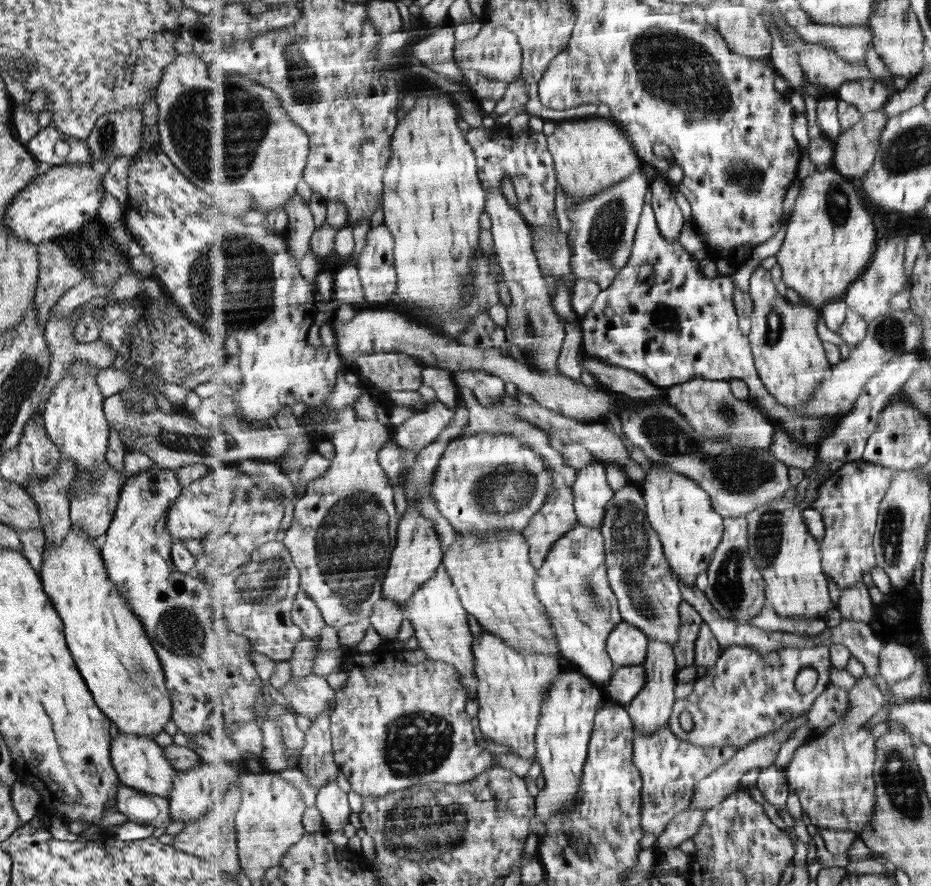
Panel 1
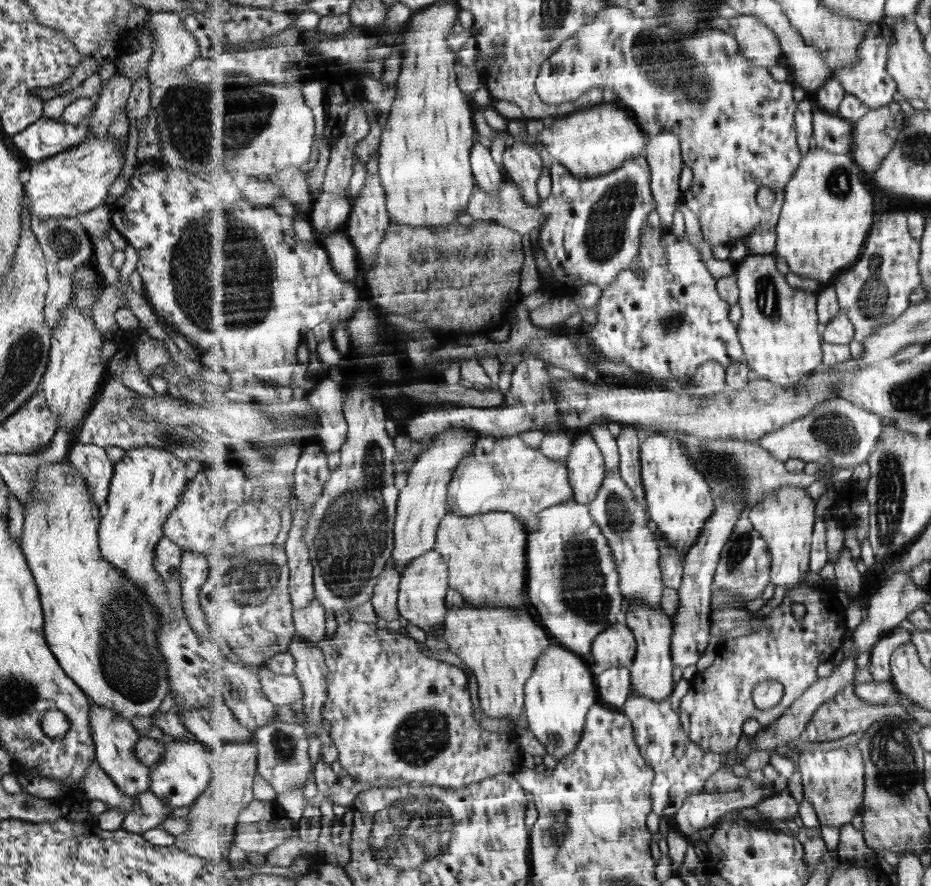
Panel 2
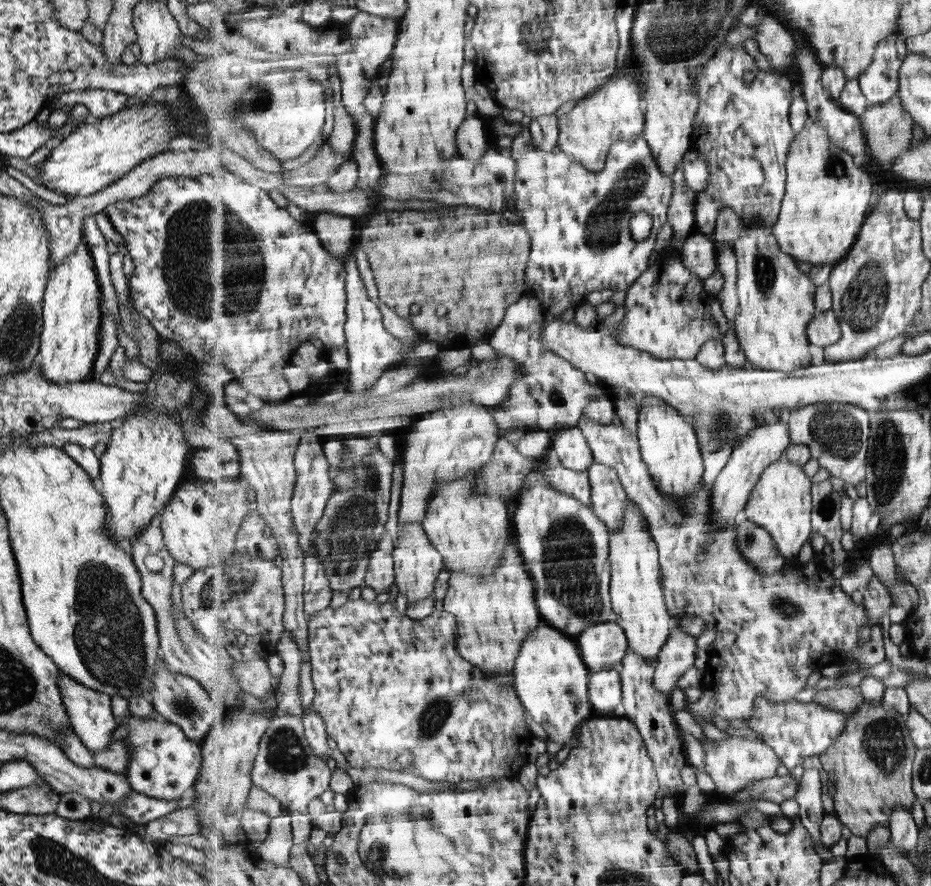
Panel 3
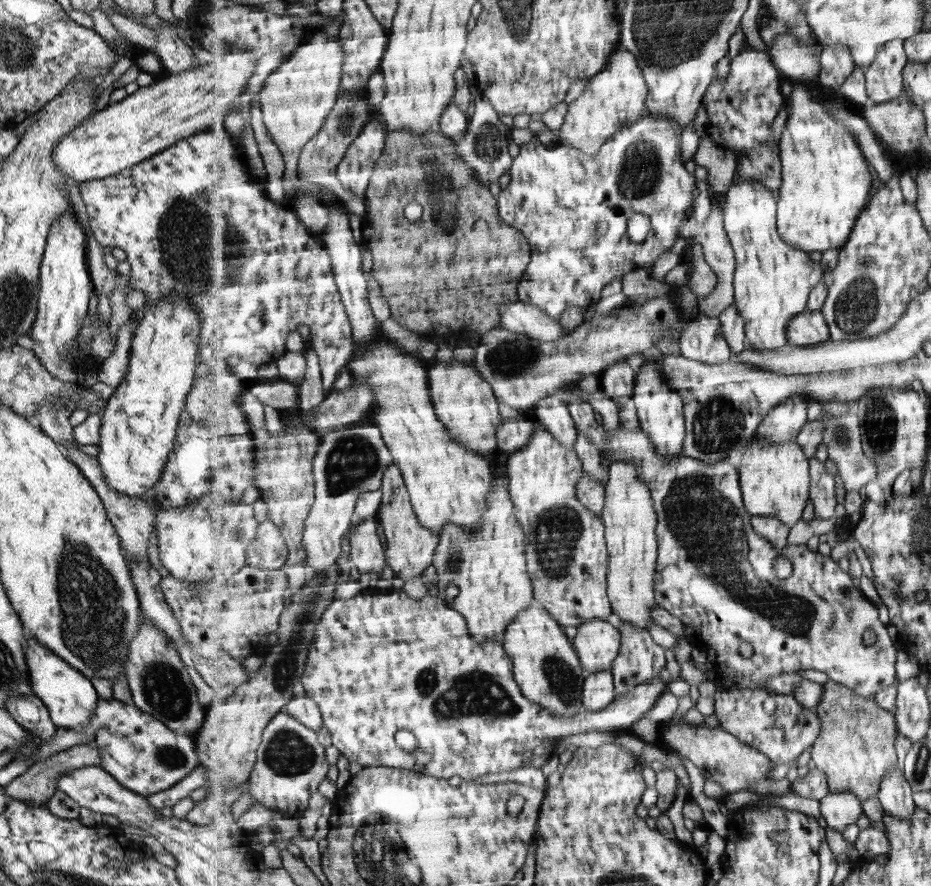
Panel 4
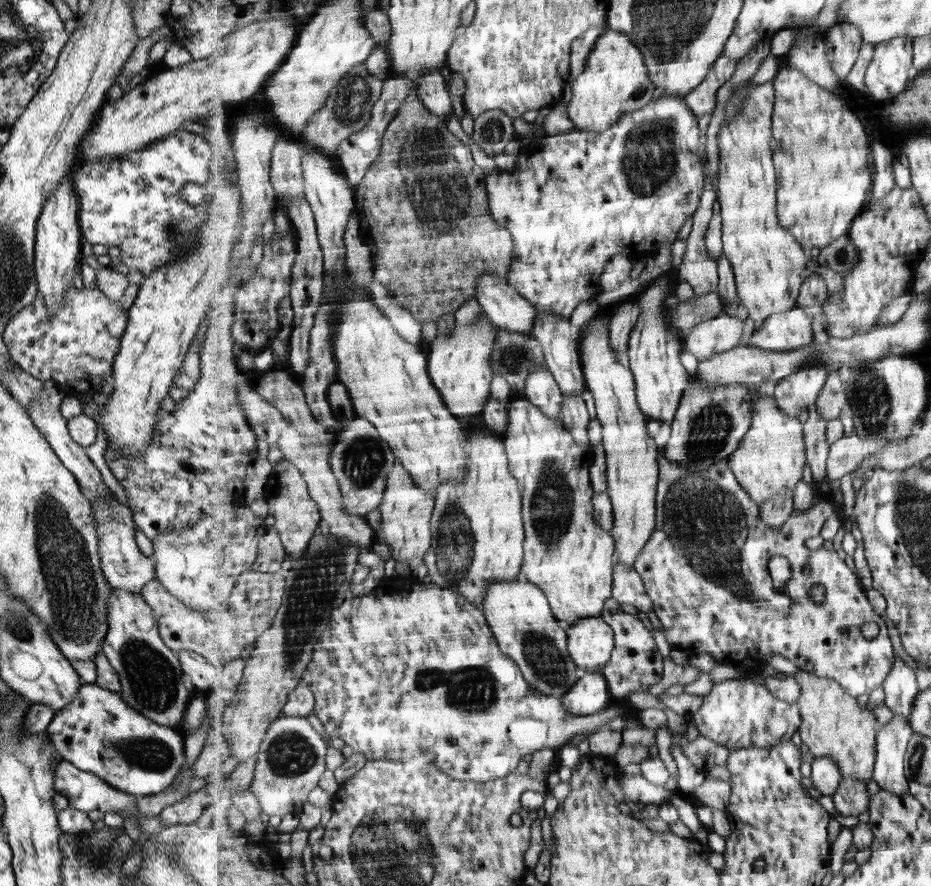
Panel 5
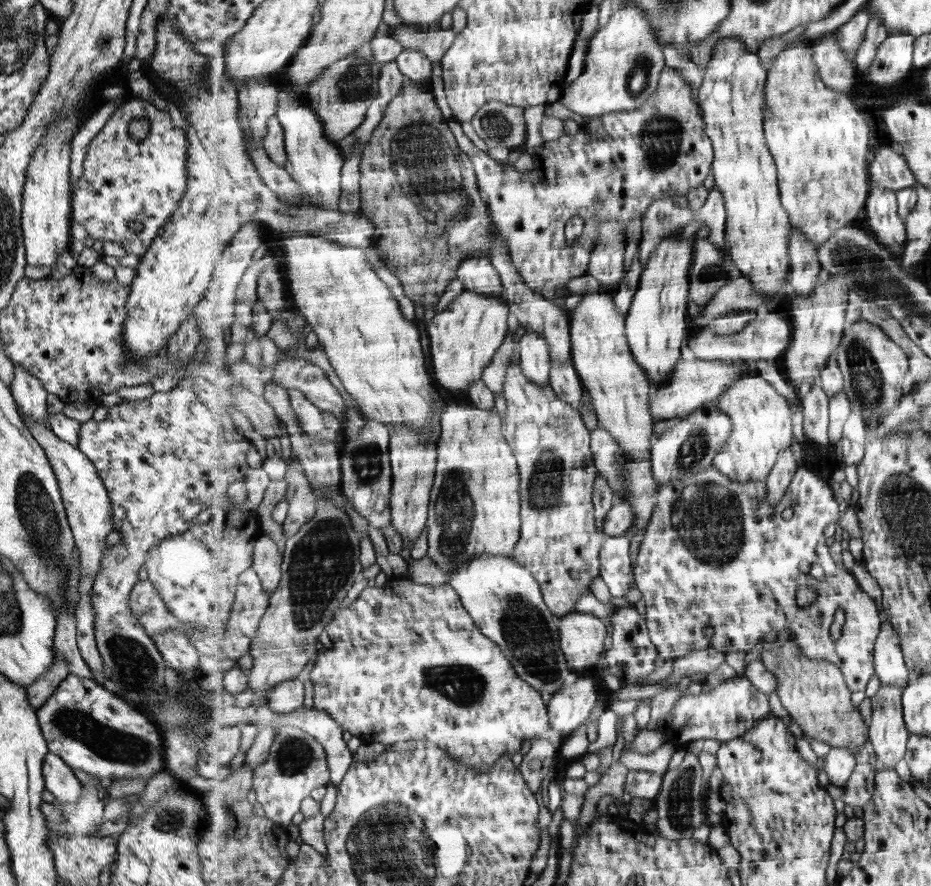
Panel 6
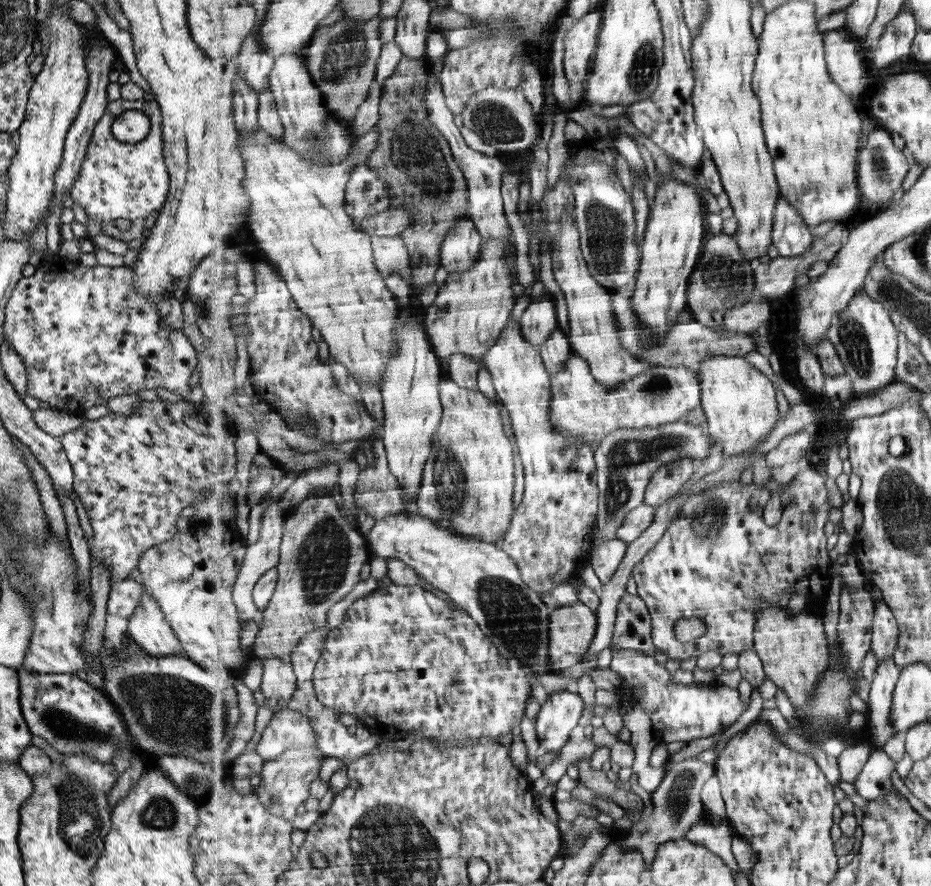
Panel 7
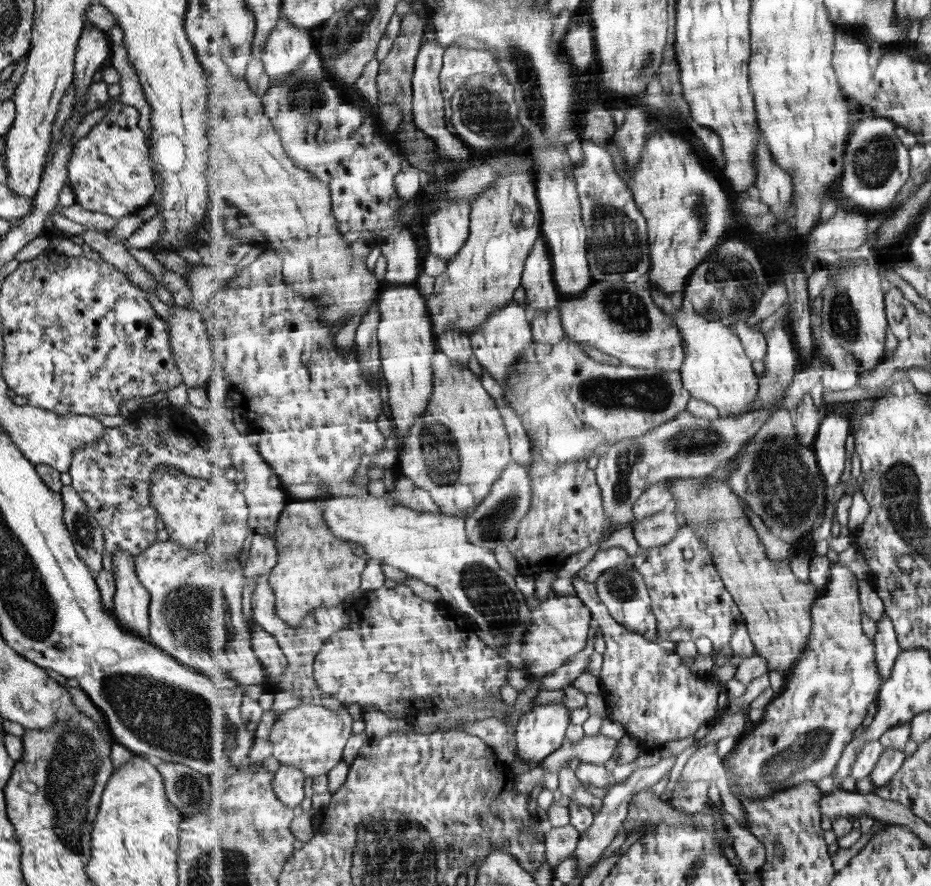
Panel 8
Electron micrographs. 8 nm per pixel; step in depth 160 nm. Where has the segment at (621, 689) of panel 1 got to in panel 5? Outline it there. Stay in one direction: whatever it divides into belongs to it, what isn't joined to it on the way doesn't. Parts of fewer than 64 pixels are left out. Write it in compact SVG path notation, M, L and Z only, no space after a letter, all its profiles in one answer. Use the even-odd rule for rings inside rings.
M587 672L564 696L562 703L575 716L591 716L608 708L612 698L605 675Z

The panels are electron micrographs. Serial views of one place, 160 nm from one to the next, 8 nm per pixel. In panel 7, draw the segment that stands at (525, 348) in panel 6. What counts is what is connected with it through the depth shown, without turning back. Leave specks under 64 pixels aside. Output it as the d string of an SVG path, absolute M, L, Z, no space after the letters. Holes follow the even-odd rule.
M546 292L537 302L533 302L525 309L520 320L521 332L525 340L531 341L534 345L540 346L559 328L557 322L557 310L551 295Z

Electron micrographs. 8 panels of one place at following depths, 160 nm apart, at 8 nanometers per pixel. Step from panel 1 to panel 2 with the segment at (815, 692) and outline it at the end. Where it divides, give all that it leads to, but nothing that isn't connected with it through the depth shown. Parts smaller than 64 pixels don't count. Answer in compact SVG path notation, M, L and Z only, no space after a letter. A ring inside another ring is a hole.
M797 585L791 592L786 592L782 602L764 616L766 619L758 631L752 632L751 635L728 639L727 642L720 645L715 662L704 671L699 671L695 678L692 678L688 693L681 699L678 706L682 725L691 740L708 753L714 754L717 752L725 756L727 752L737 749L741 740L745 737L741 728L745 726L747 720L753 720L754 718L761 724L762 728L769 726L780 716L783 716L785 711L800 696L803 696L809 687L817 682L817 679L819 679L819 676L817 676L819 664L825 661L832 662L837 650L841 648L842 641L848 636L847 624L845 624L845 609L846 607L838 599L838 591L831 587L822 585L814 588ZM795 603L801 603L806 608L807 612L801 620L797 620L793 610L791 610ZM769 680L775 680L783 684L784 695L775 708L763 710L754 703L753 691L758 684Z

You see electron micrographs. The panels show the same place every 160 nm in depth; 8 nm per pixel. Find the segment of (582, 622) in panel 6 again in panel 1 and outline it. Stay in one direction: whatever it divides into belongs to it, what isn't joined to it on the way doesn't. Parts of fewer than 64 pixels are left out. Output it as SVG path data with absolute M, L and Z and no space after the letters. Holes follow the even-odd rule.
M625 621L620 622L609 635L606 644L614 667L642 665L648 655L649 641L649 636L640 628Z

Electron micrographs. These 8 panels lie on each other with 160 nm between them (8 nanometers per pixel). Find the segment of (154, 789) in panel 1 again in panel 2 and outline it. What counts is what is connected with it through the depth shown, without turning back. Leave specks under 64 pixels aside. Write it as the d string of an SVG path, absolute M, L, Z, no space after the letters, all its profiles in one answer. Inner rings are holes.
M93 701L88 702L89 731L91 731L91 741L95 745L95 760L99 769L113 781L123 795L133 797L140 792L148 791L149 768L141 765L135 759L135 742L139 740L140 734L130 725L130 722L115 714L108 708L99 706Z

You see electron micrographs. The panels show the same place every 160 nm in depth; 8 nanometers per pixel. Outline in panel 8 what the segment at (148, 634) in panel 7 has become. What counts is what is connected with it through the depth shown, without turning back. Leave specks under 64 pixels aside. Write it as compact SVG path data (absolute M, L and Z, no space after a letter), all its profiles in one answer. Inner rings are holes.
M123 551L110 554L114 591L111 613L120 626L143 640L148 640L149 593L139 584L132 558Z

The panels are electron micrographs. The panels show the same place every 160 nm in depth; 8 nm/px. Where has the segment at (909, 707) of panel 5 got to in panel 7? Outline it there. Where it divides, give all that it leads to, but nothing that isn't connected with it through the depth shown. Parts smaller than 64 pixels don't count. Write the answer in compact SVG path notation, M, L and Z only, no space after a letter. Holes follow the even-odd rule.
M884 600L877 601L873 623L872 652L878 663L894 656L899 635L899 625L892 608Z

